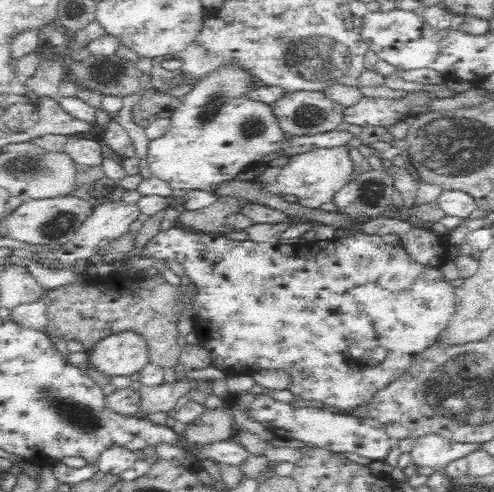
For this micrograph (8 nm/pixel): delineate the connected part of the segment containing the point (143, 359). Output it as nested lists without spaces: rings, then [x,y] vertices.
[[[126,330],[109,335],[88,351],[90,366],[108,376],[129,376],[150,364],[148,341],[139,332]]]

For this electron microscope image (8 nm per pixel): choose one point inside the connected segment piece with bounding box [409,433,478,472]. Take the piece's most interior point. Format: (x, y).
(431, 450)

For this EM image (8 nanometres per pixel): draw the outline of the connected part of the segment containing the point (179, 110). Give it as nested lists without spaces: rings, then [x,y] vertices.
[[[220,66],[210,76],[200,80],[188,94],[182,96],[180,103],[169,118],[171,125],[168,132],[149,142],[147,163],[152,175],[168,182],[172,189],[182,189],[187,192],[208,190],[214,193],[217,184],[234,180],[237,174],[253,167],[254,163],[261,164],[261,158],[269,152],[278,150],[286,152],[287,156],[290,156],[315,148],[338,148],[338,146],[347,146],[348,140],[354,137],[348,131],[336,129],[324,134],[316,134],[316,136],[302,136],[302,138],[285,140],[269,105],[254,102],[247,97],[247,92],[252,88],[250,79],[251,76],[248,76],[241,68]]]

